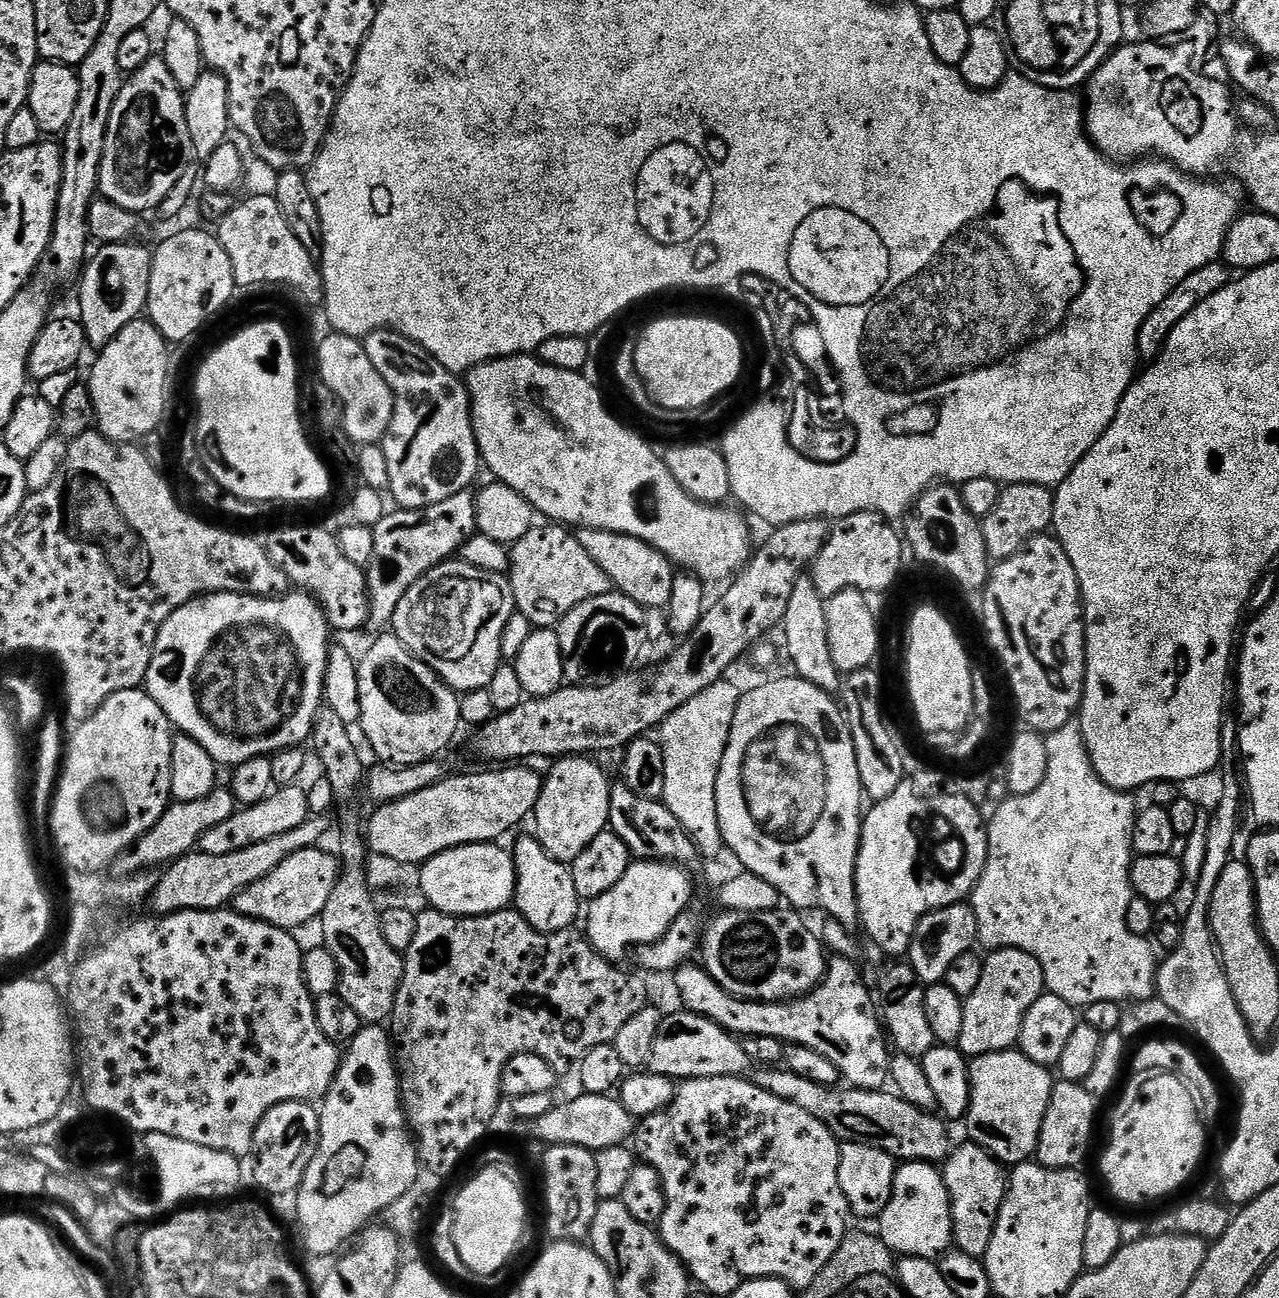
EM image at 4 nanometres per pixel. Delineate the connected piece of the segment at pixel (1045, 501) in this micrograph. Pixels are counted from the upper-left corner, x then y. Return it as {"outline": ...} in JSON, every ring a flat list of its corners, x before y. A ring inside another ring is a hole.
{"outline":[[1010,484,1000,489,997,504,982,517,982,534,986,538,989,561,999,562,1018,554,1035,536,1052,528,1054,492,1043,484]]}

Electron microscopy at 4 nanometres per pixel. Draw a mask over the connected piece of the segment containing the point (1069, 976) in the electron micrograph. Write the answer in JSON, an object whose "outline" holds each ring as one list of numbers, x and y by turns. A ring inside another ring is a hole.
{"outline":[[1068,730,1059,731,1051,733,1046,740,1048,746,1048,773,1046,778,1042,782,1042,786,1038,786,1038,790,1034,790,1030,794,1025,796,1014,796,1009,795,1007,799,997,803,994,810,996,813,993,814,992,820,987,821,986,827,988,830,988,857,986,858,986,866,982,870,982,878,976,883,976,889,972,891,970,897,970,906,974,910,976,915,976,921,978,922,978,940,982,945,985,944,985,949,995,950,997,948,1017,948,1022,950,1026,954,1030,954,1034,958,1038,958,1038,962,1044,967,1044,987,1047,991,1053,992,1058,998,1062,998,1066,1003,1073,1006,1081,1006,1080,1004,1093,1004,1093,1006,1099,1006,1101,1004,1120,1004,1125,1002,1135,1002,1138,1000,1151,1000,1156,996,1156,974,1158,971,1158,956,1154,951,1153,945,1149,943,1147,939,1143,936,1135,936,1128,927,1126,926,1126,910,1130,906,1130,902,1134,899,1134,893,1132,891,1132,861,1134,859,1134,853,1132,851,1132,831,1134,830,1134,822,1136,821,1138,815,1138,807,1131,800,1129,793,1127,791,1121,790,1119,788,1112,788,1108,783,1106,783,1099,774,1096,772,1096,767,1092,765,1092,758,1088,753,1088,746,1084,741,1084,735,1079,730]]}

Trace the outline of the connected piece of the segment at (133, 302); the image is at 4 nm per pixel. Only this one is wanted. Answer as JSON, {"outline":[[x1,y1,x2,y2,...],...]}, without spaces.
{"outline":[[136,243,105,244,97,247,96,257,94,252,87,261,82,279,79,281,81,284,80,313,78,313,85,332,115,334,145,311,148,303,152,252]]}

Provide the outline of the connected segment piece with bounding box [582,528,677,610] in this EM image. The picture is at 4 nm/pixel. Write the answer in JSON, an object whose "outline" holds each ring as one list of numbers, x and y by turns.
{"outline":[[596,528,583,529,582,543,585,550,594,558,596,565,612,579,613,585,623,595,638,602,646,610,667,609,677,573,672,561,662,555,657,548,653,548,644,540,621,532,600,532]]}

